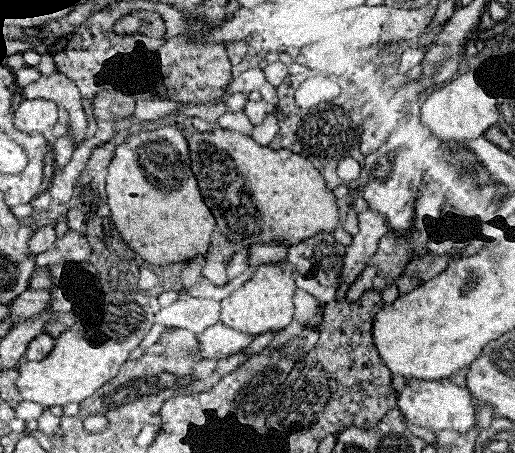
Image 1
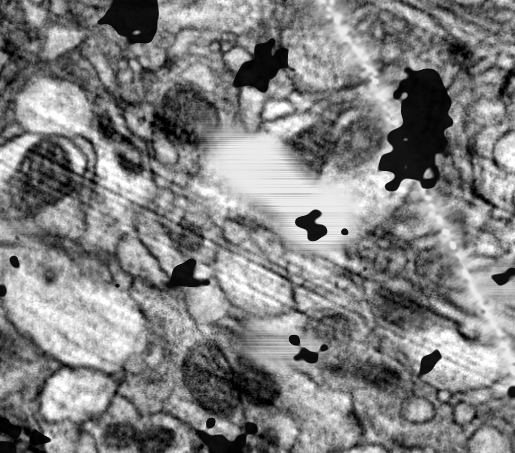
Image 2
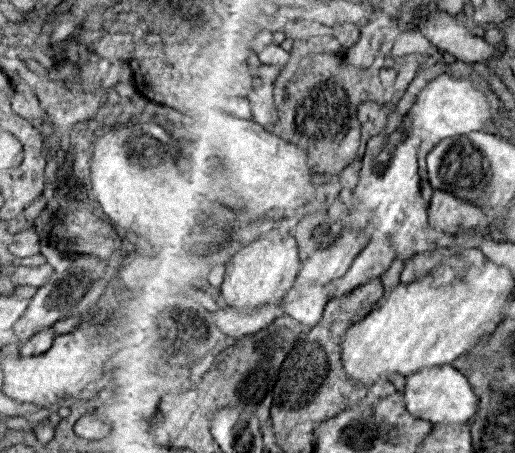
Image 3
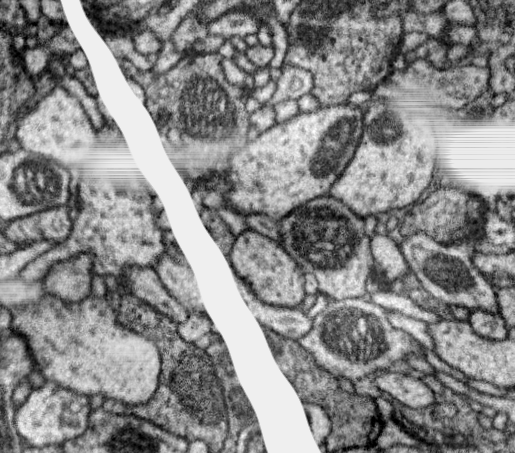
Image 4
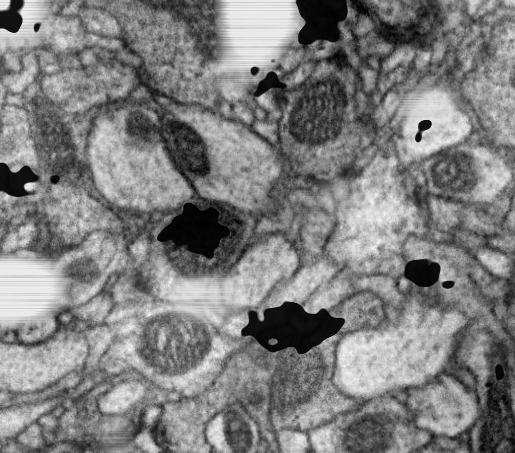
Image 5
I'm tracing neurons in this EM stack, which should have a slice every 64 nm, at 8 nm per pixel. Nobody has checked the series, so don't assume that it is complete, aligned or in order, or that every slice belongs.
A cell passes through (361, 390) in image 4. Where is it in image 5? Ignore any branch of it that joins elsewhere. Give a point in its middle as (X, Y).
(99, 430)

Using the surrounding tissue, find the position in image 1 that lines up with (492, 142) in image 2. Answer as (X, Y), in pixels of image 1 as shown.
(31, 139)

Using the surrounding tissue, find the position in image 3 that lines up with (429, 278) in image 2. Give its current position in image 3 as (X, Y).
(79, 295)

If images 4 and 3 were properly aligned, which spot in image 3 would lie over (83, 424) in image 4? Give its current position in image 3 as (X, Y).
(411, 406)

